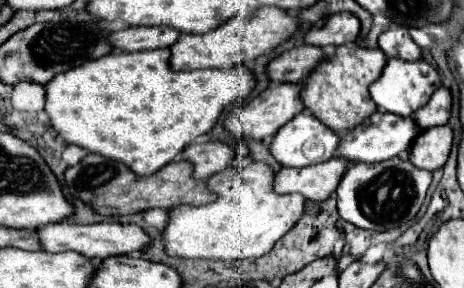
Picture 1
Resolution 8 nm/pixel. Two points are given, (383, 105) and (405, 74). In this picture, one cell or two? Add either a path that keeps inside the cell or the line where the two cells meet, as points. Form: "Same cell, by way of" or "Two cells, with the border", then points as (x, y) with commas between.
Same cell, by way of (395, 88)

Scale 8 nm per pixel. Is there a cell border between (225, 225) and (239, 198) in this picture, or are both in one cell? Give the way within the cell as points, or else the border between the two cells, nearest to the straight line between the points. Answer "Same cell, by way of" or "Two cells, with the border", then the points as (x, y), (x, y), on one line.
Same cell, by way of (244, 217)

